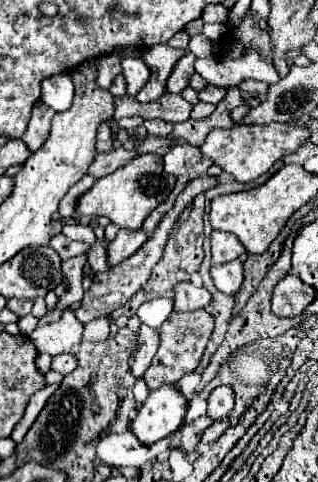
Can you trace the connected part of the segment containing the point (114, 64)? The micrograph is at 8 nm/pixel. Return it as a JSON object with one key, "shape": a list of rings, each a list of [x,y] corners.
{"shape":[[[117,54],[103,56],[99,60],[99,74],[97,74],[97,84],[101,88],[109,88],[111,80],[121,72],[121,58]]]}

